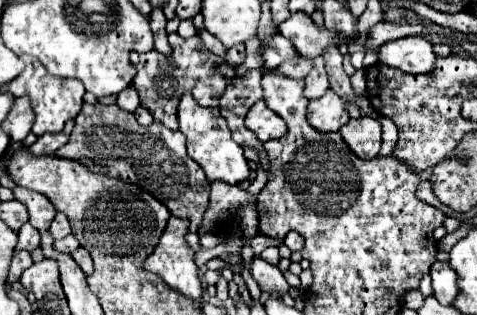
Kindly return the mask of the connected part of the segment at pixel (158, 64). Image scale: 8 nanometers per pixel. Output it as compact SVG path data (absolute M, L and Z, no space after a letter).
M176 32L168 36L170 46L172 46L172 56L166 58L160 52L150 52L150 54L138 54L132 52L132 64L136 66L138 74L134 78L134 88L140 94L140 104L150 110L154 120L162 122L170 130L178 130L178 102L184 92L192 92L192 96L208 108L216 108L220 102L220 96L224 94L226 86L234 78L234 68L228 66L220 56L212 54L200 38L180 38Z

